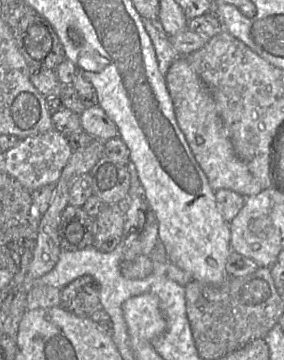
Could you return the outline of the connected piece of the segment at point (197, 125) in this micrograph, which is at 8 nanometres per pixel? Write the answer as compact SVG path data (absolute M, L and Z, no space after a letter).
M178 56L174 60L165 75L165 81L173 102L178 126L184 133L189 147L206 174L213 191L229 189L244 197L259 194L263 190L262 186L251 174L244 161L236 154L210 91L185 56Z

